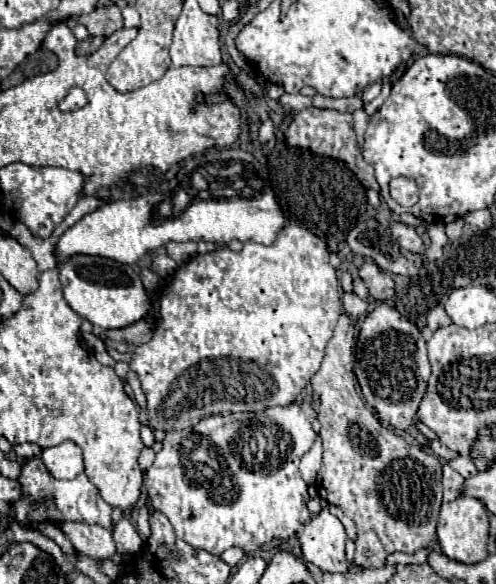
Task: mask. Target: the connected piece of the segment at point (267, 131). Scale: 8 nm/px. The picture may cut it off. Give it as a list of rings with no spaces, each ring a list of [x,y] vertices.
[[[271,119],[262,122],[258,132],[258,140],[260,141],[260,143],[265,144],[271,138],[273,138],[274,130],[274,124]]]

